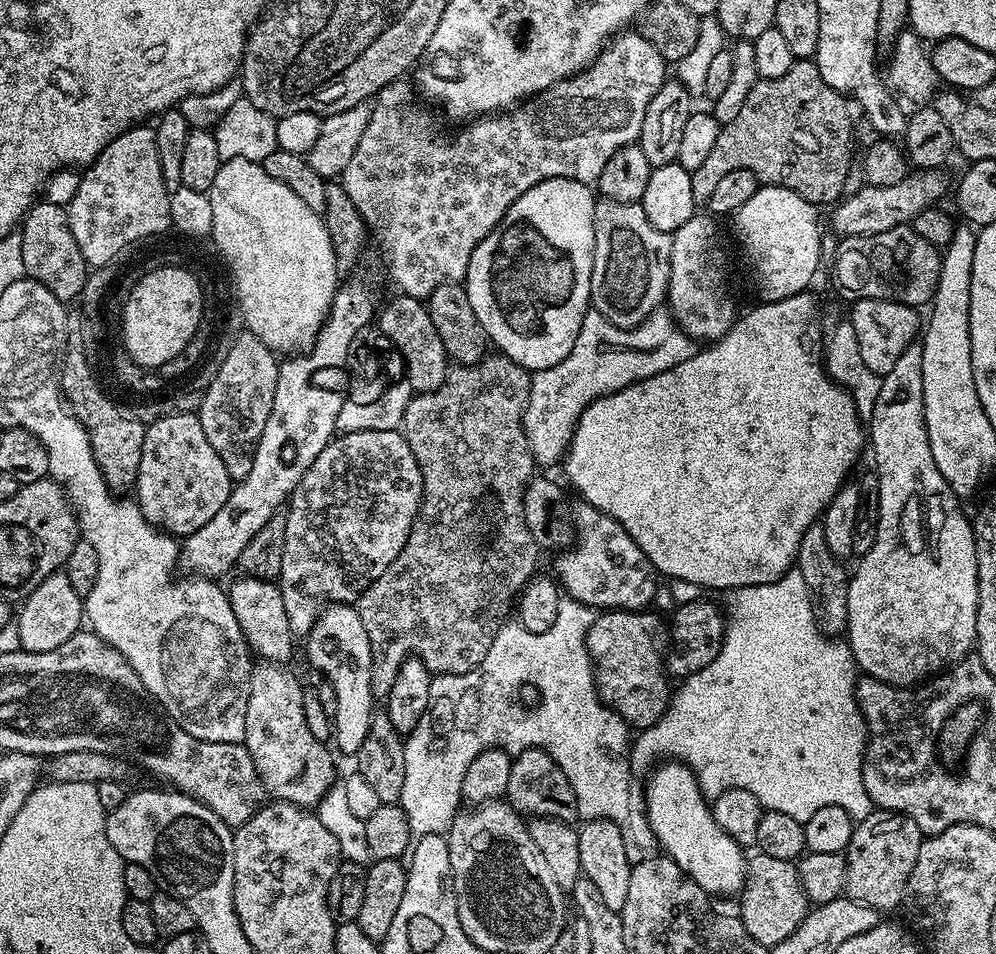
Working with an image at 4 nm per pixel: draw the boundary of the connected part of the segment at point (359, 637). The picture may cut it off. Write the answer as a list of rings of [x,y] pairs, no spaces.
[[[333,604],[321,612],[314,626],[308,631],[308,660],[321,672],[321,677],[334,686],[338,694],[338,710],[334,717],[334,744],[348,758],[366,742],[370,722],[374,715],[374,697],[370,690],[370,638],[362,626],[359,611],[352,604]]]

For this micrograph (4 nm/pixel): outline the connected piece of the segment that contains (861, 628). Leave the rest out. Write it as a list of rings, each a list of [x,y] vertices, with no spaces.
[[[914,342],[910,346],[906,346],[906,350],[902,350],[902,355],[899,356],[898,362],[894,362],[893,368],[890,369],[890,374],[879,377],[878,384],[880,389],[876,392],[876,397],[872,400],[872,421],[867,421],[866,436],[870,441],[870,452],[872,448],[872,460],[874,470],[878,474],[878,498],[880,499],[880,517],[878,518],[878,538],[874,538],[874,546],[870,546],[870,550],[864,556],[859,557],[856,572],[851,573],[848,582],[848,626],[846,629],[846,639],[848,648],[852,651],[852,656],[856,660],[856,667],[865,676],[873,676],[874,679],[882,681],[884,684],[895,684],[898,688],[912,688],[919,685],[921,682],[927,681],[933,674],[940,674],[953,664],[959,664],[975,649],[976,646],[976,619],[978,618],[978,558],[974,550],[974,534],[972,533],[972,520],[969,517],[964,517],[964,512],[960,509],[962,504],[961,497],[953,494],[950,486],[946,482],[946,478],[942,478],[942,473],[938,471],[938,466],[934,466],[934,454],[930,454],[930,438],[926,434],[926,418],[924,417],[924,395],[922,394],[922,346],[919,342]]]

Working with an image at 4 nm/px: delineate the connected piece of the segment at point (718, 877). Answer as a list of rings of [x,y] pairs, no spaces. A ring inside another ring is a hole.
[[[661,763],[651,769],[648,778],[648,785],[645,786],[644,792],[642,791],[643,813],[648,818],[648,825],[652,827],[652,833],[656,836],[656,844],[664,847],[661,848],[663,855],[673,860],[702,891],[713,897],[732,895],[735,897],[743,892],[746,875],[745,849],[738,842],[734,842],[734,838],[730,838],[730,834],[726,834],[722,830],[722,826],[718,826],[718,822],[714,822],[714,814],[709,801],[702,794],[700,783],[696,781],[695,774],[688,769],[687,764]]]

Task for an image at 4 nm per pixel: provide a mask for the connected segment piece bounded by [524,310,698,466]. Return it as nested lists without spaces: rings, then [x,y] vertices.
[[[667,311],[652,312],[633,328],[619,328],[600,312],[587,312],[570,354],[566,354],[558,366],[531,373],[530,394],[524,411],[524,433],[537,465],[559,465],[563,461],[572,440],[572,431],[582,410],[586,410],[590,402],[639,380],[654,378],[654,374],[662,374],[678,366],[678,362],[686,362],[686,358],[695,356],[697,351],[697,341],[682,332]]]

